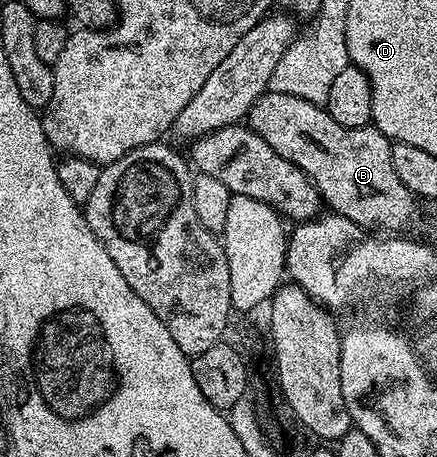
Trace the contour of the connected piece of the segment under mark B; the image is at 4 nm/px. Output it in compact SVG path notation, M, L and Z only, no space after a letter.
M268 91L249 109L247 125L254 130L283 160L294 162L315 184L321 193L324 205L330 211L355 224L359 224L367 232L401 232L413 218L418 203L413 193L399 180L391 165L391 148L393 143L377 127L370 124L363 128L343 128L336 120L331 120L329 111L324 105L309 103L299 96L279 94Z

